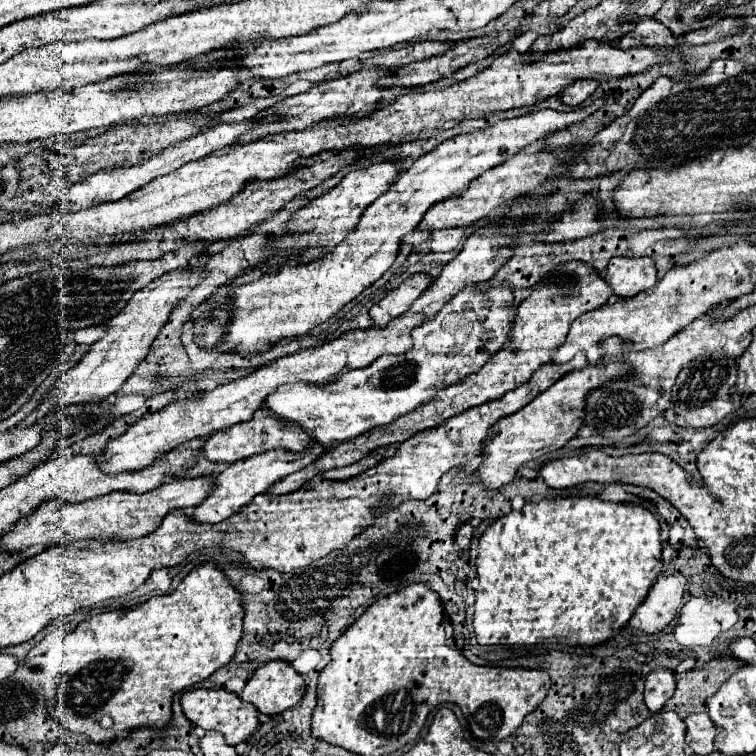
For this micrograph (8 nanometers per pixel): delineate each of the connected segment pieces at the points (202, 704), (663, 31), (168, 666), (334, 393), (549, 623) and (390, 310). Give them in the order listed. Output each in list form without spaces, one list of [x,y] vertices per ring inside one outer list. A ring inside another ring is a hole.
[[[194,689],[186,691],[182,695],[182,711],[190,719],[190,723],[212,729],[224,735],[228,745],[238,745],[246,741],[258,727],[258,709],[254,709],[250,703],[244,703],[236,693],[230,693],[226,689]]]
[[[640,19],[634,23],[634,31],[630,35],[624,35],[618,43],[620,49],[632,49],[632,47],[640,47],[640,45],[648,45],[648,47],[676,47],[678,41],[672,35],[672,31],[658,23],[656,19]]]
[[[210,561],[190,571],[168,595],[150,597],[146,603],[132,609],[108,611],[90,621],[82,621],[64,641],[68,669],[62,675],[60,701],[50,705],[50,715],[66,729],[88,735],[94,743],[108,743],[124,729],[162,729],[172,719],[170,705],[174,693],[192,687],[196,681],[210,677],[232,661],[244,633],[242,619],[242,593],[230,583],[224,571]]]
[[[502,283],[498,287],[490,287],[490,291],[480,289],[464,289],[460,291],[432,321],[426,321],[422,327],[412,329],[414,347],[406,355],[382,355],[376,363],[372,363],[366,369],[356,369],[340,379],[318,385],[318,383],[292,383],[286,387],[278,387],[278,391],[270,393],[264,407],[276,413],[280,419],[286,419],[290,423],[296,423],[306,433],[310,433],[320,445],[338,445],[342,441],[354,439],[374,427],[382,427],[392,423],[394,419],[414,411],[418,405],[430,401],[440,389],[450,387],[470,373],[476,373],[496,351],[502,349],[502,345],[508,341],[512,323],[516,317],[516,303],[514,303],[514,291]]]
[[[558,497],[558,499],[542,499],[538,503],[526,501],[520,511],[510,511],[508,515],[502,515],[494,525],[490,525],[478,543],[478,559],[476,559],[476,571],[480,579],[480,589],[476,591],[476,613],[474,613],[474,631],[480,645],[502,646],[530,646],[540,643],[548,638],[570,638],[574,645],[600,645],[606,643],[618,629],[622,629],[628,619],[632,617],[634,609],[642,599],[648,595],[656,575],[662,569],[662,543],[660,543],[660,525],[658,519],[644,509],[642,505],[632,503],[612,503],[598,497]]]
[[[416,273],[408,277],[400,287],[390,291],[380,303],[376,303],[370,311],[370,317],[374,325],[386,327],[392,319],[400,317],[404,311],[410,309],[410,305],[432,285],[432,277],[424,273]]]

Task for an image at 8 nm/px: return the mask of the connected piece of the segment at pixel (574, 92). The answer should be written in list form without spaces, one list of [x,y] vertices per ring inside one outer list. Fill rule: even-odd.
[[[582,79],[582,81],[576,81],[572,85],[566,87],[566,91],[562,91],[560,95],[560,101],[564,105],[570,105],[570,107],[576,107],[580,105],[584,99],[588,99],[598,87],[598,81],[590,81],[590,79]]]

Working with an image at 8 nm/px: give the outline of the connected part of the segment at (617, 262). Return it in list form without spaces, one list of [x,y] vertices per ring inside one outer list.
[[[612,257],[606,269],[606,283],[618,297],[634,297],[656,285],[656,265],[650,257]]]

